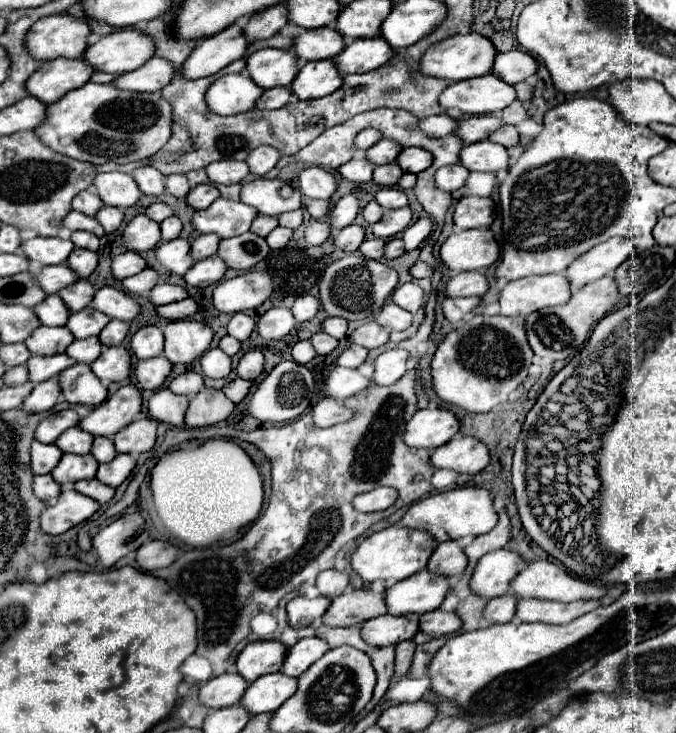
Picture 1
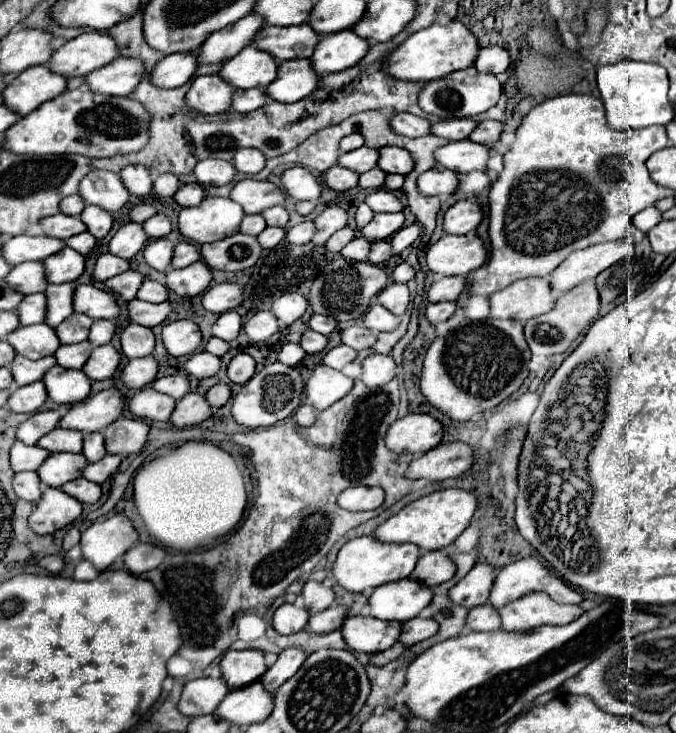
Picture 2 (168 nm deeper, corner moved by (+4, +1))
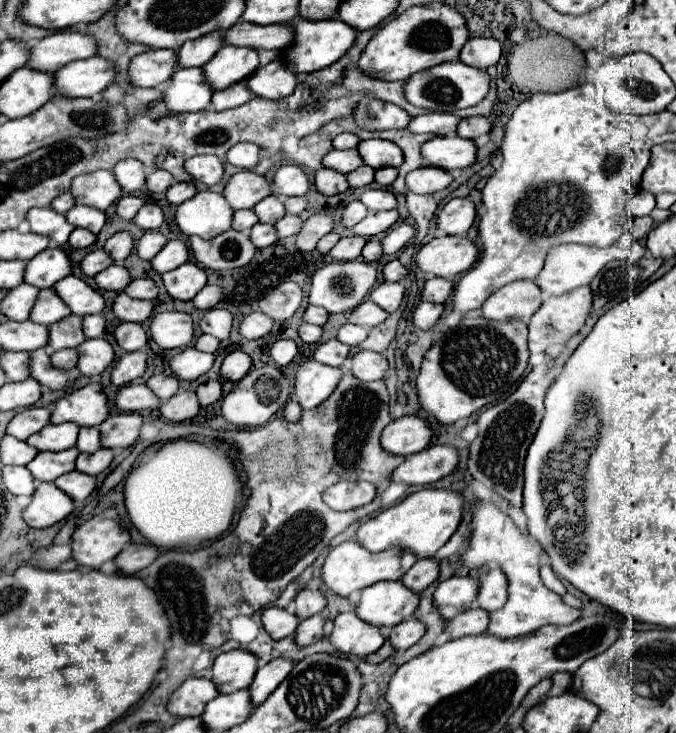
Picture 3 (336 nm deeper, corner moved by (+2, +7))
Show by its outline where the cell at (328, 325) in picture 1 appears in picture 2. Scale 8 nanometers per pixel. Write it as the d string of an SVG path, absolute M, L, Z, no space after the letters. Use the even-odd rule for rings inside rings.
M312 314L308 326L310 326L312 330L316 330L316 332L328 336L328 334L336 328L336 320L330 318L330 316L324 316L324 314Z

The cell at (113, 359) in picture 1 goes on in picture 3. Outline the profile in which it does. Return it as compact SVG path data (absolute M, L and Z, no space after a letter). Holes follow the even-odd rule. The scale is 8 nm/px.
M104 338L86 340L78 346L80 358L78 358L78 370L84 376L96 376L102 374L112 362L114 362L114 348Z

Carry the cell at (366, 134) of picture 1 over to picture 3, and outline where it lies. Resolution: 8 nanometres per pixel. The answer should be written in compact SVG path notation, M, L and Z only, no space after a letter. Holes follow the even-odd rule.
M344 132L344 134L336 136L332 144L334 144L336 150L348 150L348 148L356 148L360 144L360 138L352 132Z

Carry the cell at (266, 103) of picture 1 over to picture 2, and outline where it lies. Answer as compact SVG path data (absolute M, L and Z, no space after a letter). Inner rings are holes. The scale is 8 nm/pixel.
M250 88L250 90L236 90L232 96L232 110L234 112L252 112L262 108L268 102L266 92L262 88Z

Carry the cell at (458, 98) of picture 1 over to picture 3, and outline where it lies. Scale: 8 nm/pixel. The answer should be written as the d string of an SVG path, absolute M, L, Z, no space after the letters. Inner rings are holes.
M444 62L436 68L428 68L424 72L416 72L406 84L404 94L406 100L414 106L426 108L426 110L438 110L438 112L454 112L460 108L470 108L480 104L490 90L490 76L486 70L478 70L472 66L456 62Z

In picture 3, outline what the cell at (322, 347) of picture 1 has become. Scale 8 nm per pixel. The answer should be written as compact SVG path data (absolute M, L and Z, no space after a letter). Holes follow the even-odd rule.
M302 324L298 332L300 332L300 338L308 344L316 344L322 338L322 328L314 326L314 324Z

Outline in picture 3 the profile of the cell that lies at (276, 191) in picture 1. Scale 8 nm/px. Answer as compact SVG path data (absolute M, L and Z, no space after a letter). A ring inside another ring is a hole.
M242 170L228 180L222 194L234 210L242 210L242 208L254 208L260 200L272 194L272 188L264 176L252 170Z

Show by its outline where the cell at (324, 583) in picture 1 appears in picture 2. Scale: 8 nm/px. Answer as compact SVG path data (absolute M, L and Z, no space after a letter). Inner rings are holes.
M314 580L306 582L302 596L304 596L304 606L310 614L318 614L318 612L322 612L334 604L332 588L326 588L324 584L314 582Z

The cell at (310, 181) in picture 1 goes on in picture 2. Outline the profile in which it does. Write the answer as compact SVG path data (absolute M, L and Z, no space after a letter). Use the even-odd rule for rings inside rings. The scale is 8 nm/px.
M294 166L282 174L282 188L296 202L318 200L320 192L322 192L322 186L318 184L318 180L302 166Z

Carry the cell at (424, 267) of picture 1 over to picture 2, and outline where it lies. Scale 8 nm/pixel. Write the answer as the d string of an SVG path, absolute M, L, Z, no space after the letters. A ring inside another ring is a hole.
M402 262L402 264L398 264L396 268L394 268L394 272L392 272L392 278L394 278L394 282L396 284L406 284L408 280L412 280L414 278L414 268L412 266L408 266L406 262Z

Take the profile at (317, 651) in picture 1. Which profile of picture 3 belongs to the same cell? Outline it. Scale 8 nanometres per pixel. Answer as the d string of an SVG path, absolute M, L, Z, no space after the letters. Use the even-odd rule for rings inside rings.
M274 658L274 660L270 660L270 664L264 664L256 672L254 682L250 684L250 694L252 694L254 706L264 702L276 690L276 686L290 674L292 668L294 668L294 662L288 658Z

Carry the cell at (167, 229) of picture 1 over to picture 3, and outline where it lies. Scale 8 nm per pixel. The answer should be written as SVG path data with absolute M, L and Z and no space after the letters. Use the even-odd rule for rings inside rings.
M146 204L134 218L136 226L140 226L142 230L156 230L162 226L164 222L164 214L160 210L160 206L156 204Z

